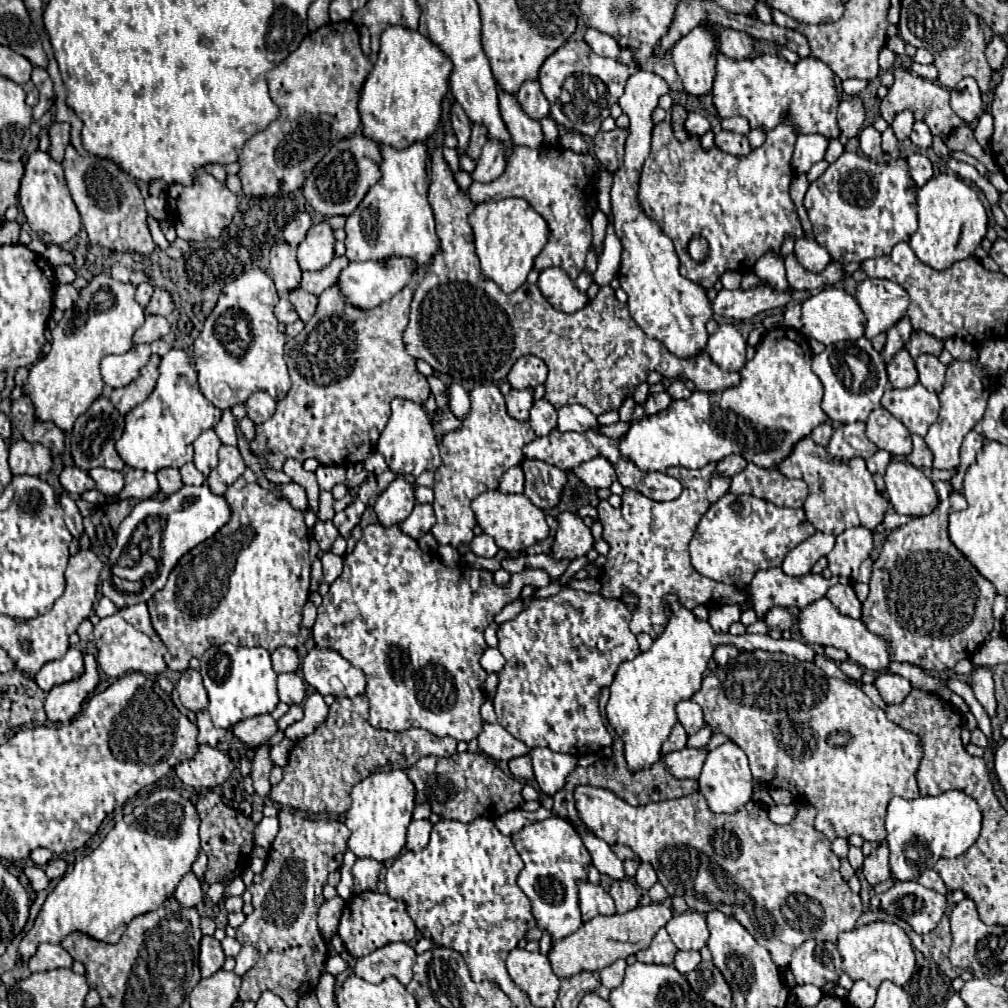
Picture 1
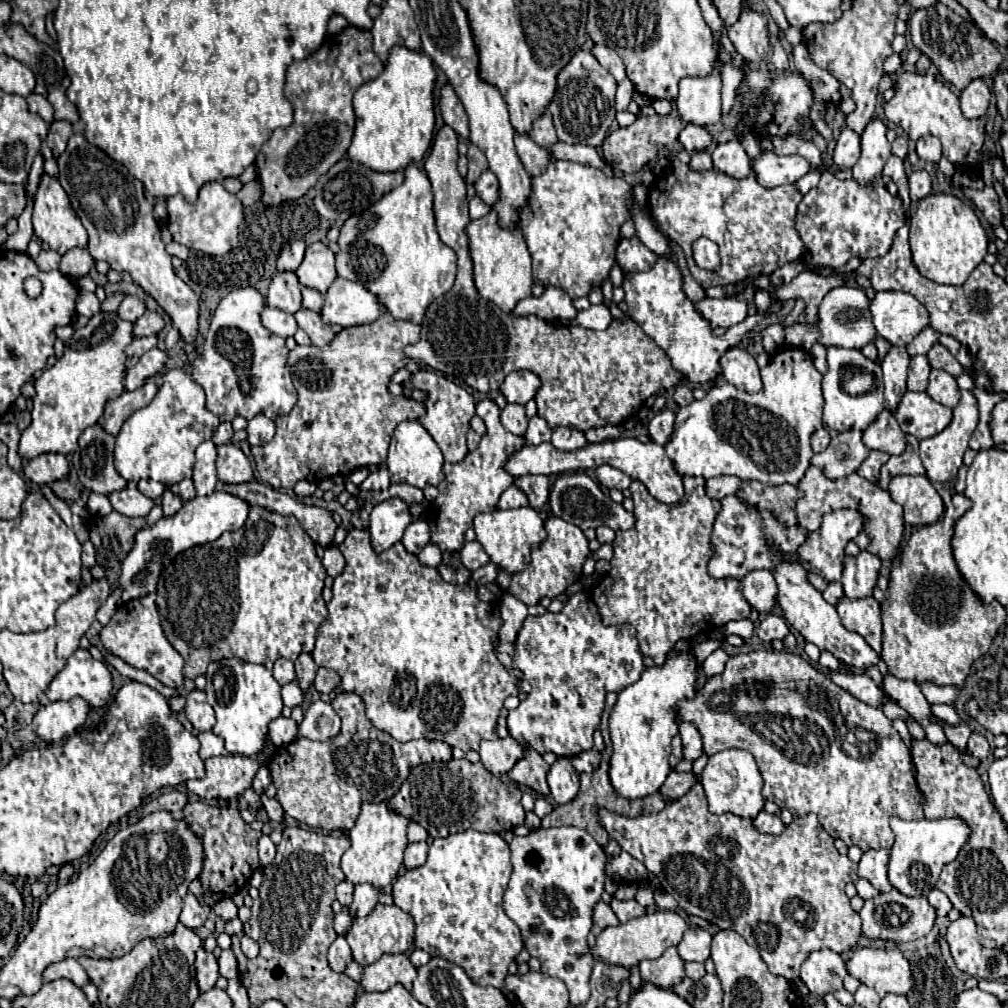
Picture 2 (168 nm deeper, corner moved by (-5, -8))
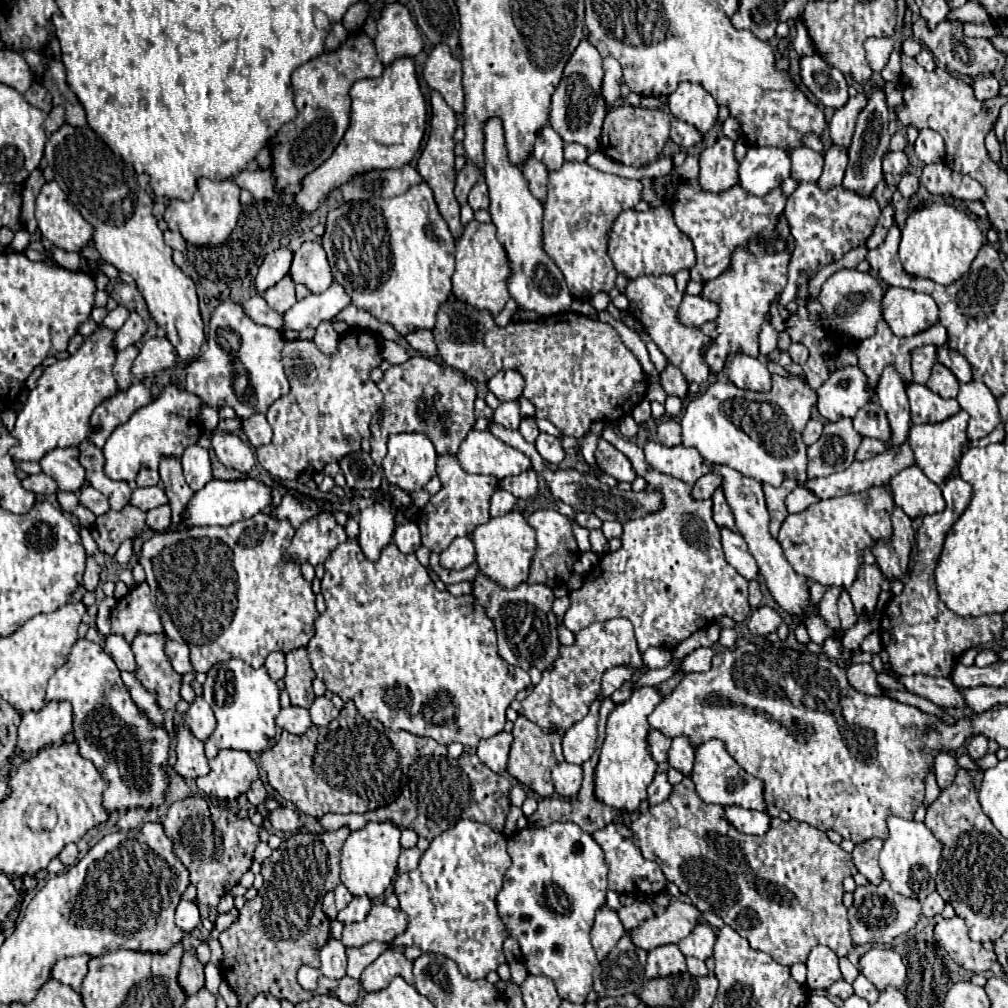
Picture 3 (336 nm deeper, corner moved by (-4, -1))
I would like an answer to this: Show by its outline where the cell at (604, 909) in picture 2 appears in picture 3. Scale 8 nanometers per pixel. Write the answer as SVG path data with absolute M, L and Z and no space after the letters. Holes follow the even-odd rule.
M602 907L592 925L592 947L596 949L598 959L606 959L606 955L616 947L618 939L626 933L618 915L608 907Z

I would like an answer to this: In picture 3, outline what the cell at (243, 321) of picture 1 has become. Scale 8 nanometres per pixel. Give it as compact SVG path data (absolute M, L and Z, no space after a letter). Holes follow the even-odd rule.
M226 301L220 303L210 319L210 331L208 331L208 345L204 345L202 355L198 361L192 361L186 367L186 381L184 381L184 389L192 395L198 395L208 407L214 409L216 407L232 407L236 411L236 417L240 421L248 419L254 413L266 413L268 407L282 395L286 395L290 391L288 379L284 375L284 367L282 367L282 347L284 347L284 339L280 335L280 331L264 327L264 325L256 325L254 321L250 321L246 317L246 313L242 311L242 307L238 303Z

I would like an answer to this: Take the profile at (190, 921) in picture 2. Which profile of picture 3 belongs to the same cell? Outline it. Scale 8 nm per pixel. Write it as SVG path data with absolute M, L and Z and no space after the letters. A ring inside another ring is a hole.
M182 899L176 907L176 919L174 921L186 935L190 935L200 925L200 915L198 915L196 903Z

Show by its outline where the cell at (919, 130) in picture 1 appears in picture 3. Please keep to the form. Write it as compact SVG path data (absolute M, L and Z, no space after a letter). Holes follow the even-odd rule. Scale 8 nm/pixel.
M922 129L914 143L914 153L924 163L940 163L944 161L944 139L932 129Z

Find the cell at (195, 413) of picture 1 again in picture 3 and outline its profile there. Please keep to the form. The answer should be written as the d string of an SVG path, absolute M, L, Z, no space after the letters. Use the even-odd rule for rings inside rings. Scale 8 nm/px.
M168 385L156 401L138 409L110 435L104 445L104 473L114 481L126 481L134 487L134 479L142 467L158 469L158 461L162 455L180 457L182 451L194 445L202 433L202 423L198 419L200 405L202 401L196 395L186 393L182 387Z

